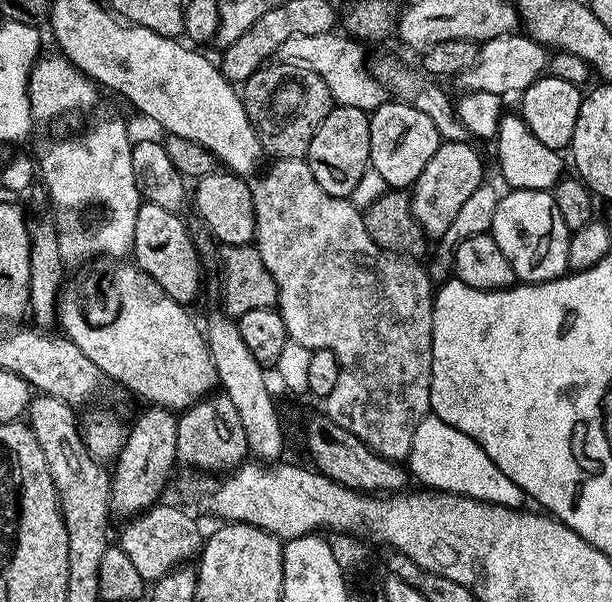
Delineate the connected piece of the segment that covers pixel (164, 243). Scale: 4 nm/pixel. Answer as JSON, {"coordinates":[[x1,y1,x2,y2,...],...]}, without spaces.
{"coordinates":[[142,203,135,215,135,243,131,257,137,268,155,279,167,296,182,303,190,303,201,289,201,263,197,259,193,237,181,218,180,212,172,213,163,207]]}

